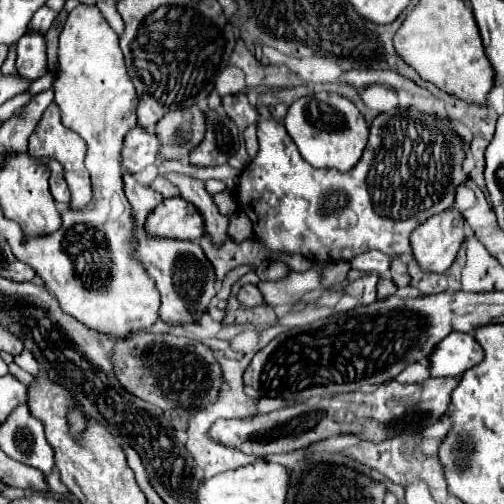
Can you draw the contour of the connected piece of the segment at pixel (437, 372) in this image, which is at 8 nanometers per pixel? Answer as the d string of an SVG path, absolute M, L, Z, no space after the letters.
M450 333L430 355L430 377L458 377L482 359L484 351L472 333Z

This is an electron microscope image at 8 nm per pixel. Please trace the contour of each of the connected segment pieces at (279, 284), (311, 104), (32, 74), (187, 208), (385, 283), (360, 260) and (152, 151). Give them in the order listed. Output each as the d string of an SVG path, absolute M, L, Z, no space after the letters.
M316 262L316 267L303 273L291 271L279 281L259 282L258 289L273 308L284 308L297 303L305 293L321 287L320 272L328 262Z
M314 93L294 101L286 113L284 125L298 145L304 161L314 167L334 167L338 171L350 171L362 157L368 143L368 125L356 105L336 93Z
M26 31L16 45L16 67L22 77L28 81L36 81L38 77L46 75L46 39L40 31Z
M170 197L154 209L146 221L146 229L158 237L198 239L204 233L204 217L182 197Z
M380 277L380 279L378 279L378 299L386 299L386 297L390 297L390 295L394 295L394 293L396 293L394 281Z
M368 251L368 253L358 255L350 265L352 265L352 269L364 271L364 273L384 275L390 269L390 257L380 251Z
M136 125L124 141L124 151L122 151L122 169L128 169L130 173L138 173L152 165L156 161L156 155L160 153L160 139L156 133L140 129Z

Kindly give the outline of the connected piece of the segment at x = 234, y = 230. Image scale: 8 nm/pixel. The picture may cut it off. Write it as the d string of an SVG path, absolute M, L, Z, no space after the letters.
M242 211L232 215L232 223L228 225L228 237L234 239L236 243L252 237L252 223L250 223L250 219Z

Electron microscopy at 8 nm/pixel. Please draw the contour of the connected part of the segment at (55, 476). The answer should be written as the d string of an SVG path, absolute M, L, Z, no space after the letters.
M54 469L54 471L46 477L46 483L48 483L48 489L52 491L52 495L62 495L62 497L68 497L68 489L62 485L58 469Z

